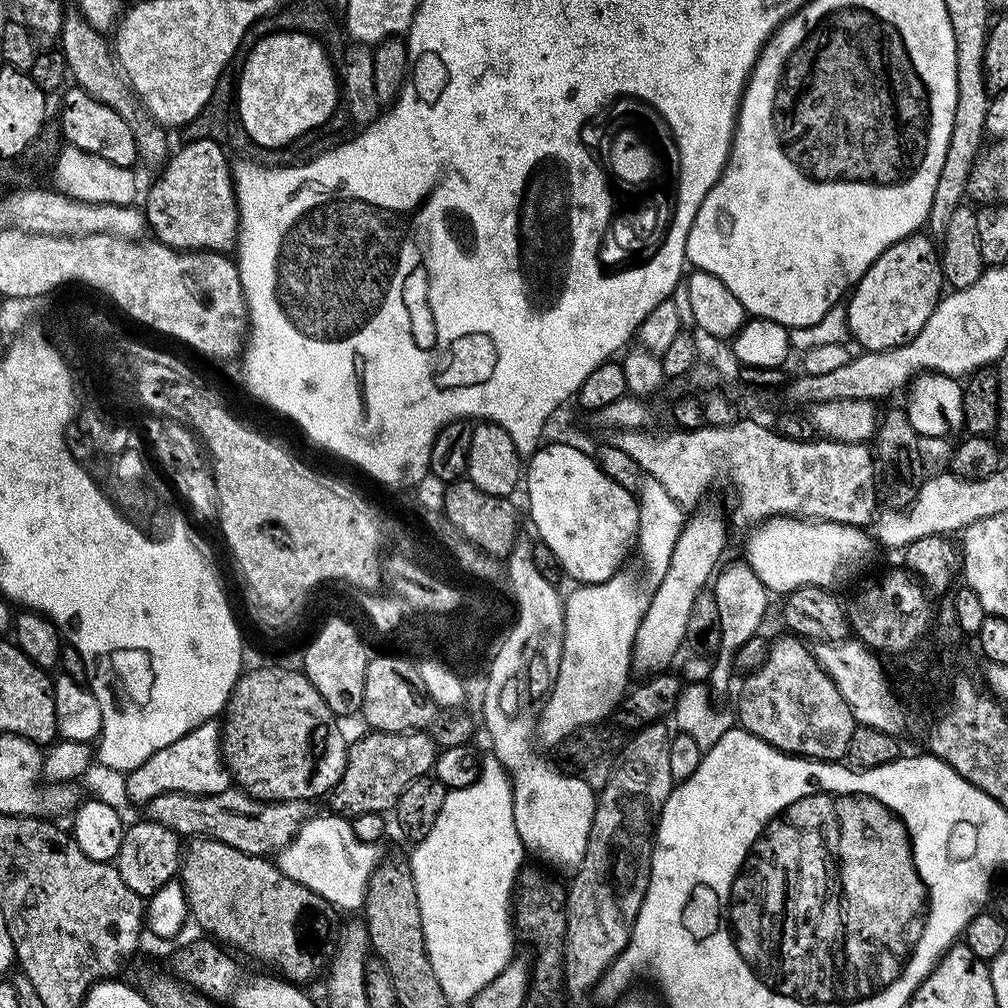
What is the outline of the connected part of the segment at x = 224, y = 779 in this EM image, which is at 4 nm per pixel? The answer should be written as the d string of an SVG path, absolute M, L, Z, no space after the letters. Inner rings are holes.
M215 721L198 725L178 742L170 742L170 746L162 746L158 754L150 754L142 766L127 773L126 794L132 804L145 806L152 799L171 792L185 792L188 795L209 796L222 793L231 787L231 776L224 767L220 752L220 728Z

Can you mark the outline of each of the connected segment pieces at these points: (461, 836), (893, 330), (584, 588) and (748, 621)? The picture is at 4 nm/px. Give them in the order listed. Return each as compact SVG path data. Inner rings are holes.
M495 758L483 761L480 777L465 788L449 791L444 811L438 814L438 822L426 834L426 838L415 845L410 859L414 886L418 890L418 906L422 914L424 941L428 957L442 982L442 990L453 1005L467 1005L480 990L502 971L514 956L514 889L516 877L525 863L526 849L518 836L514 822L512 783L503 765ZM491 876L504 876L500 880L500 892L488 888Z
M913 234L894 242L894 246L878 254L870 270L866 270L866 274L862 274L860 281L851 289L846 300L848 334L853 341L856 339L861 344L859 347L863 351L890 350L910 342L916 337L918 330L926 326L930 314L934 314L941 295L945 291L946 281L944 271L940 268L937 245L934 246L932 243L934 243L933 237L928 234Z
M645 477L636 497L639 506L636 546L644 560L649 586L642 588L634 575L621 570L606 582L577 585L570 596L565 597L565 634L560 666L537 720L535 737L540 744L559 747L582 726L605 721L627 693L628 676L632 674L633 642L649 606L650 588L656 587L664 578L686 521L685 511L670 498L657 479Z
M740 560L728 565L717 573L712 584L713 597L718 605L720 615L721 640L717 648L712 670L706 682L709 686L710 696L714 700L724 697L730 690L730 682L734 676L734 656L744 646L748 640L756 636L761 630L761 626L766 616L768 599L770 593L761 579L754 574L754 570L747 561Z

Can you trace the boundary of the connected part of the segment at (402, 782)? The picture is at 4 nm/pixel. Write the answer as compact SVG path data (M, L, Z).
M424 730L411 732L365 731L365 736L354 739L348 746L346 770L332 787L331 811L337 816L351 818L362 814L388 814L395 809L402 790L411 780L427 776L436 767L437 747Z

